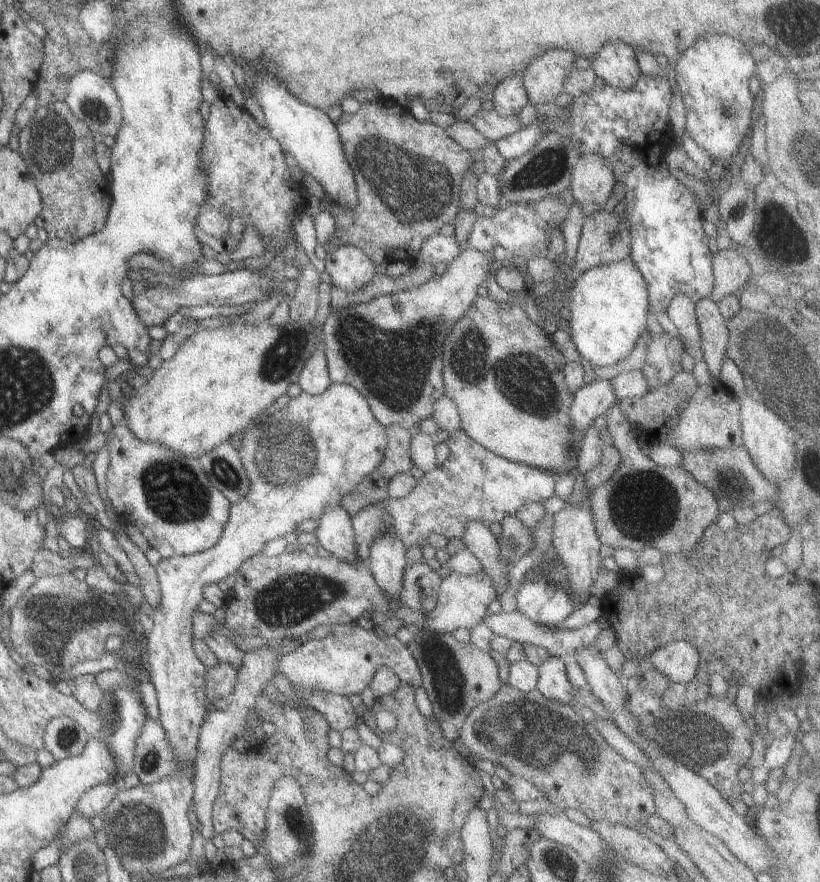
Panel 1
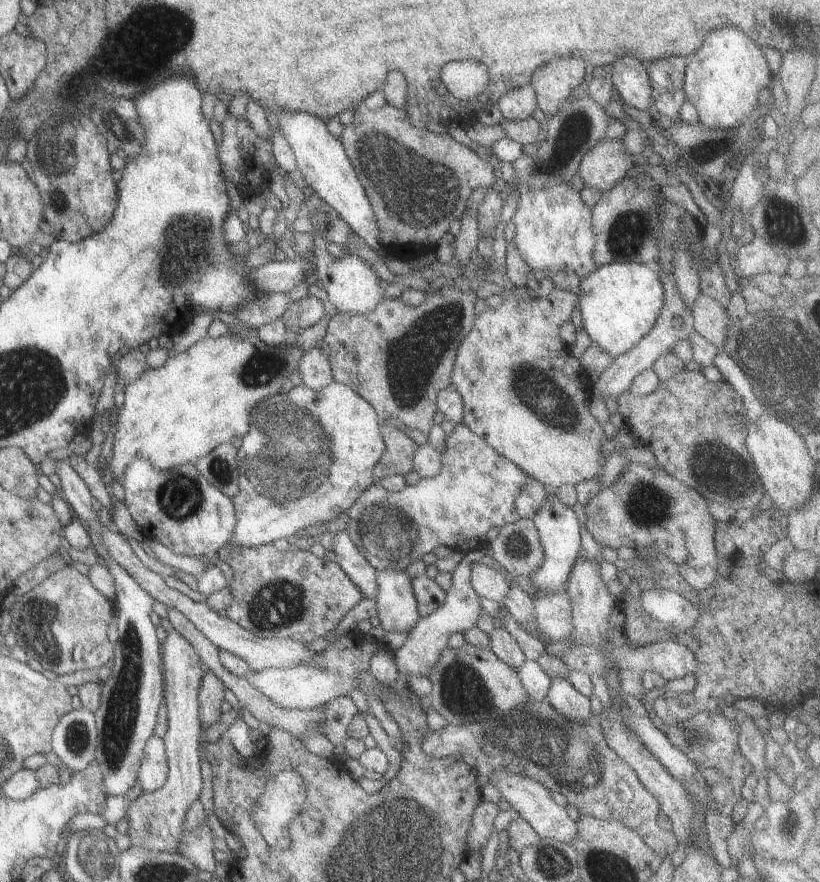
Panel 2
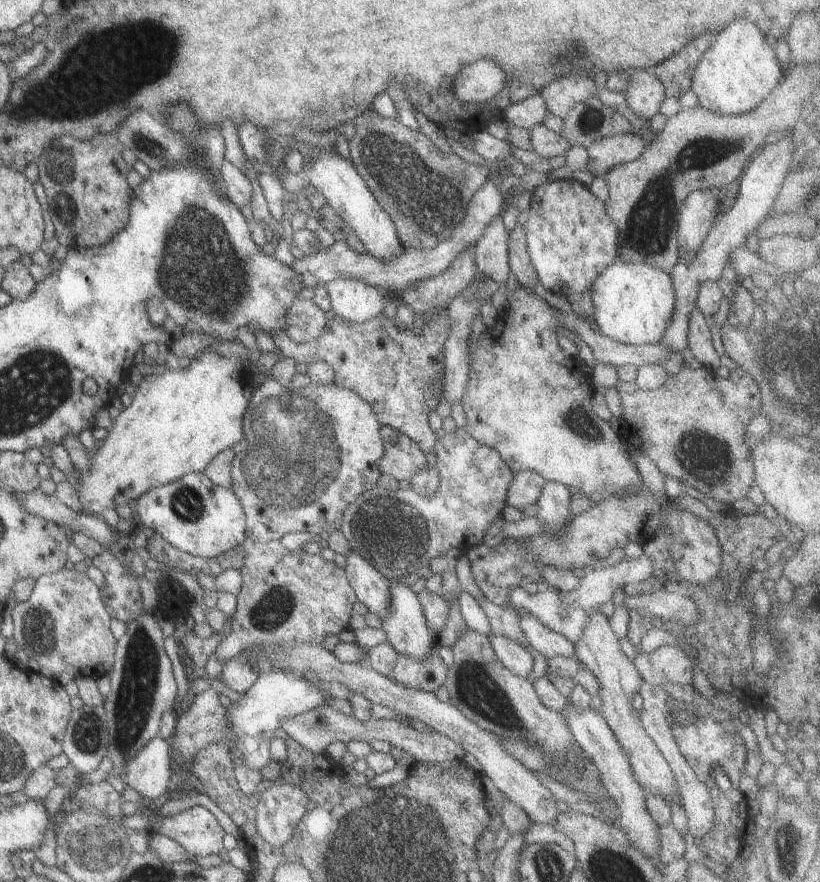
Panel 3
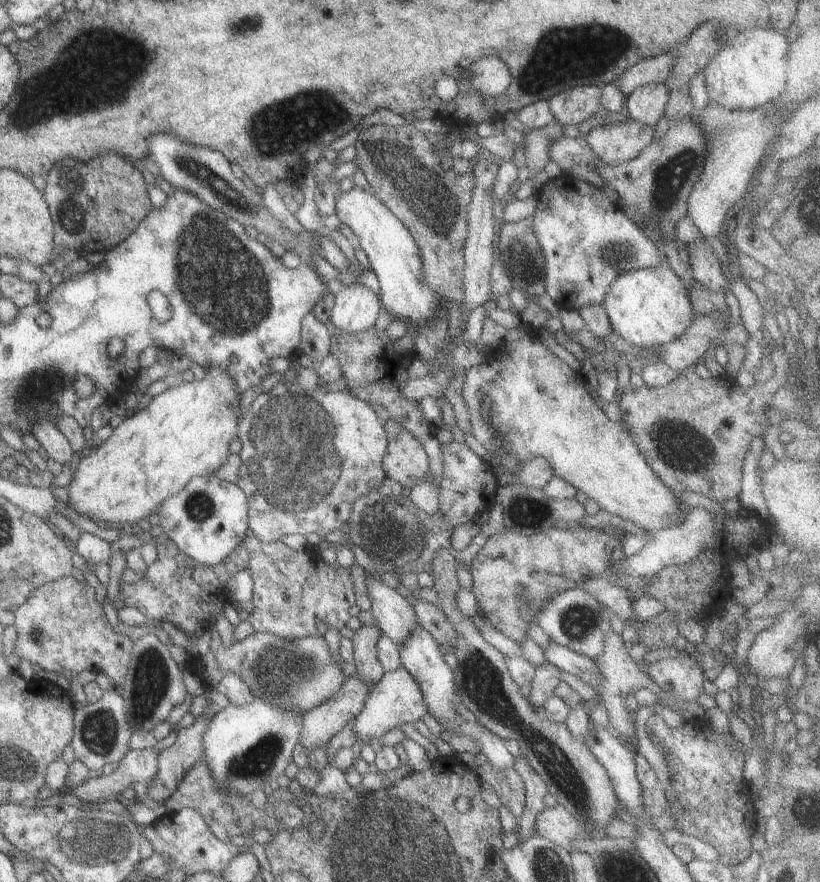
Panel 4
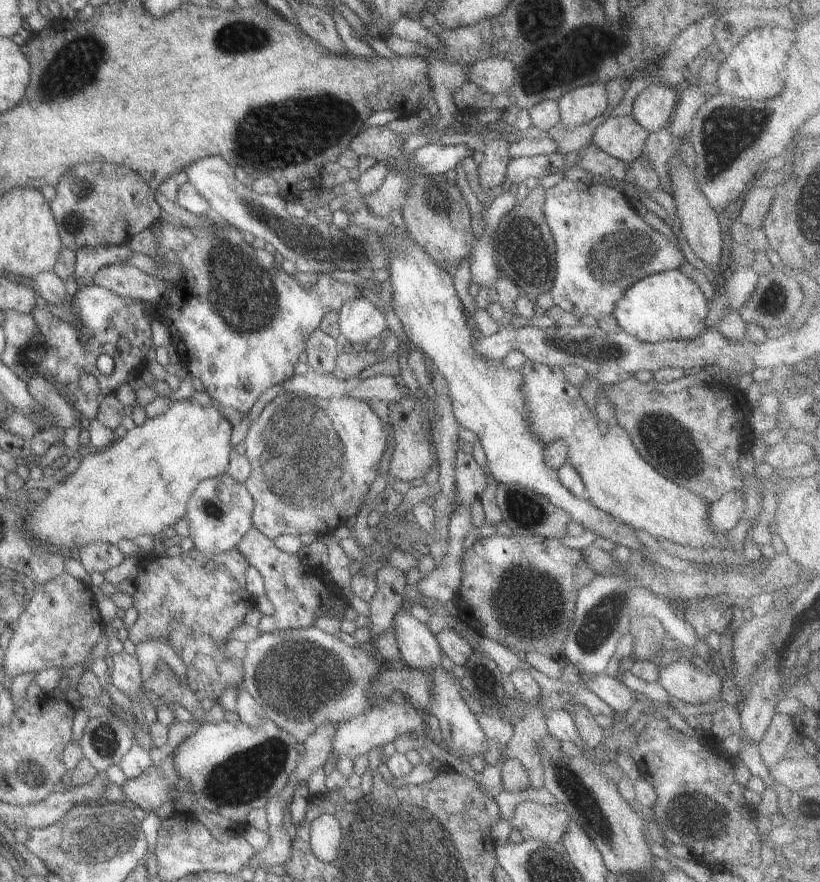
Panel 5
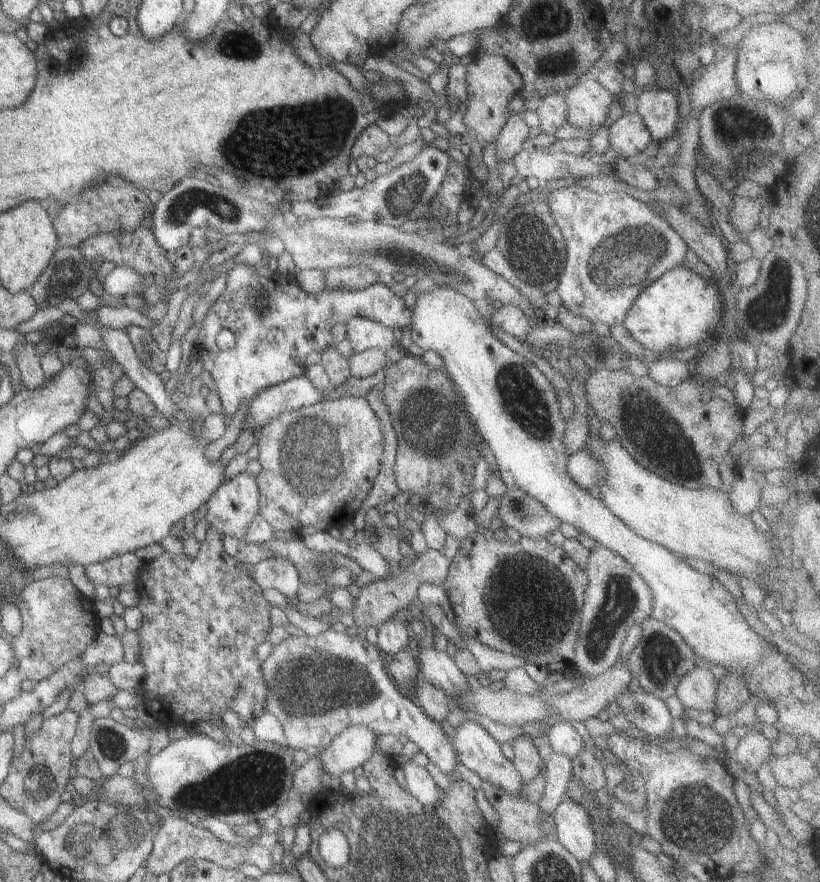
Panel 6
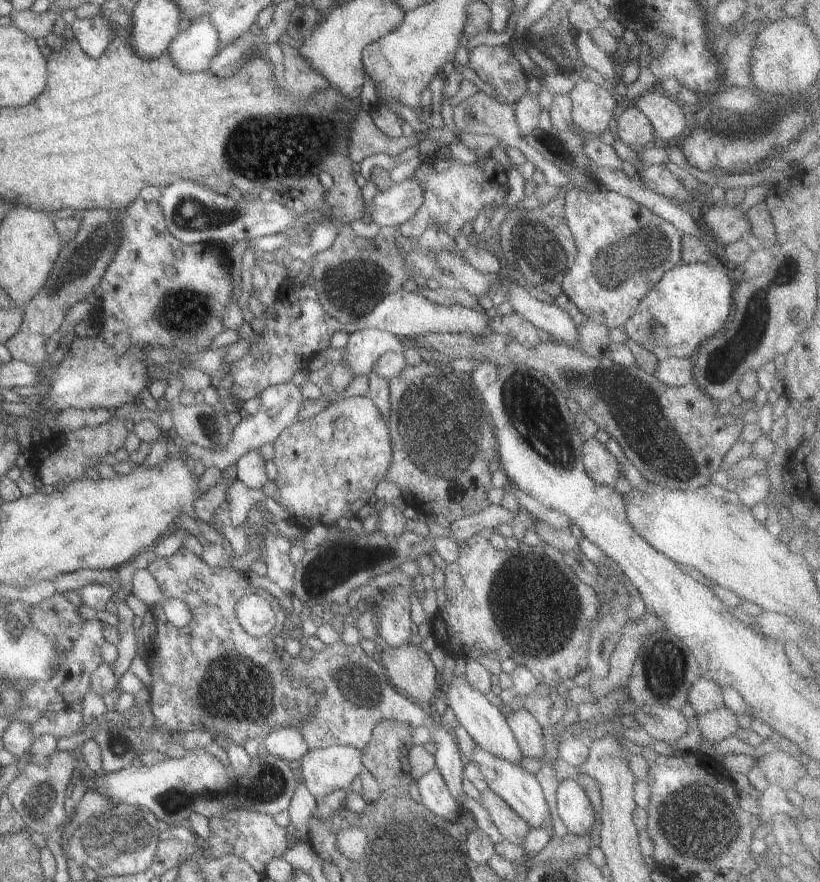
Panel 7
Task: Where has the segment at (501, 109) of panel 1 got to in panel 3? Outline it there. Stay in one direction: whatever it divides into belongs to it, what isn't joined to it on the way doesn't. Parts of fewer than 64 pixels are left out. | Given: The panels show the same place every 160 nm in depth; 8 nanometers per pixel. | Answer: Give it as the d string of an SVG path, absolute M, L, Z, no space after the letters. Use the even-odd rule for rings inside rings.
M535 92L523 100L509 104L501 112L501 118L513 127L527 129L535 124L542 124L547 114L543 98Z

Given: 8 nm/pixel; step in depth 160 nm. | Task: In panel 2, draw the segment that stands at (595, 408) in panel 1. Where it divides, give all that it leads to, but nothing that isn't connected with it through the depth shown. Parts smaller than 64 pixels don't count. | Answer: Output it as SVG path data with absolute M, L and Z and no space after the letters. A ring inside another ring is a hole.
M659 271L658 275L664 290L664 299L655 324L652 324L651 330L645 336L642 336L637 344L634 344L627 352L616 356L613 362L603 372L600 372L596 381L590 384L591 397L599 396L603 401L609 397L616 398L624 390L628 390L630 382L637 374L646 368L650 368L661 355L671 351L675 342L685 340L694 333L690 308L680 297L674 276L669 271Z

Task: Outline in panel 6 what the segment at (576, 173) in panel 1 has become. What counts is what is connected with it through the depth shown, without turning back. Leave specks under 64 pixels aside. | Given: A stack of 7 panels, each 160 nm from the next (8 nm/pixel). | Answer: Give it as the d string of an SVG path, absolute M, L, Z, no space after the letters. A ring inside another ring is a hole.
M631 108L609 125L607 133L609 147L624 159L641 152L652 141L643 119Z

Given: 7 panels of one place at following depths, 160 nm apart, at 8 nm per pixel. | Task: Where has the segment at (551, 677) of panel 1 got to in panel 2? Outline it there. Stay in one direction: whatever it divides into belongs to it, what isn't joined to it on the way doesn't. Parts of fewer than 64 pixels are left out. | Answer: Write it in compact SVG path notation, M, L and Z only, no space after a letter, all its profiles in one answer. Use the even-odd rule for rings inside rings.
M566 678L550 679L549 690L544 699L567 720L582 723L592 717L589 697L579 694Z

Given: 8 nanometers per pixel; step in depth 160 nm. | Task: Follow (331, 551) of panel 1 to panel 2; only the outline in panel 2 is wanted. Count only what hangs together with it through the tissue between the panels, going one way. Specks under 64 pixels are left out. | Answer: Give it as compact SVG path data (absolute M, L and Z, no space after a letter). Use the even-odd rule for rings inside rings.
M343 531L333 533L332 551L337 566L347 578L359 589L365 598L374 598L377 589L375 584L376 571L355 548L349 535Z

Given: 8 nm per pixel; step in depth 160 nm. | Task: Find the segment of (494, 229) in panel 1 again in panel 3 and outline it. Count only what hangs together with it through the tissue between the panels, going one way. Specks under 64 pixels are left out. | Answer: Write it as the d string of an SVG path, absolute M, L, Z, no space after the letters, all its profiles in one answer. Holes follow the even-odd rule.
M572 179L553 180L535 186L531 190L531 202L523 214L527 216L522 225L525 252L543 289L560 292L563 288L568 288L577 294L588 292L597 274L616 262L619 248L617 228L611 224L611 220L607 220L602 201L591 195L579 182Z

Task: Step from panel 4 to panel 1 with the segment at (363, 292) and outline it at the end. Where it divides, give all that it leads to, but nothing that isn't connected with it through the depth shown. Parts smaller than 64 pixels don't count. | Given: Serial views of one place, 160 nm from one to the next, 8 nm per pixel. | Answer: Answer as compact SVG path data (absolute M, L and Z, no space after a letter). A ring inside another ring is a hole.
M347 244L327 249L327 254L318 265L320 272L328 274L331 286L340 288L341 291L349 292L358 291L380 269L364 255L360 248Z

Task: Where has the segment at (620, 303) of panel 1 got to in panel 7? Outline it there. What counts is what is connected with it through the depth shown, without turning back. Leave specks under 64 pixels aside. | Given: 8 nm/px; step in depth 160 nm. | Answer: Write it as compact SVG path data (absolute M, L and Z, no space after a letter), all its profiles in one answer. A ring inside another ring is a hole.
M678 264L639 300L621 331L658 360L691 357L707 338L724 328L731 313L731 292L733 284L721 264Z

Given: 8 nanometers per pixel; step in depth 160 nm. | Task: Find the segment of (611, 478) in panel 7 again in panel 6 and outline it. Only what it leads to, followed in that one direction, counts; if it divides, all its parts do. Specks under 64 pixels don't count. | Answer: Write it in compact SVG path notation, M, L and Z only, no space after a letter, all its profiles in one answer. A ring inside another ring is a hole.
M579 450L568 456L565 462L565 472L581 490L586 491L597 482L601 482L605 476L601 462L591 458L585 450Z

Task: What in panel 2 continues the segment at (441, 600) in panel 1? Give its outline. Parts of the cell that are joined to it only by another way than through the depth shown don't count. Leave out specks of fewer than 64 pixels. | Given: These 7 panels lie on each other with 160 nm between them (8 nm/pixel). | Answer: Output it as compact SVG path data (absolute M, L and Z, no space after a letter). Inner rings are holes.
M482 547L469 551L457 557L457 565L451 572L451 586L444 592L444 599L437 610L427 616L419 617L414 627L406 634L406 638L400 648L392 651L396 669L401 675L415 675L427 677L439 658L440 652L446 647L447 638L453 632L463 632L474 626L479 613L479 596L469 584L470 564L487 554L487 549Z

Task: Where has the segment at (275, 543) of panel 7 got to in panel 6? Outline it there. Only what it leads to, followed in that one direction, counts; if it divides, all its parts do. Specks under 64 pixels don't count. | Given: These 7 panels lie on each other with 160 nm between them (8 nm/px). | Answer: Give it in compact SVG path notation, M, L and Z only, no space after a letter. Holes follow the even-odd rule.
M280 557L261 560L253 565L253 578L261 590L275 589L285 596L296 596L299 591L298 572L289 560Z

